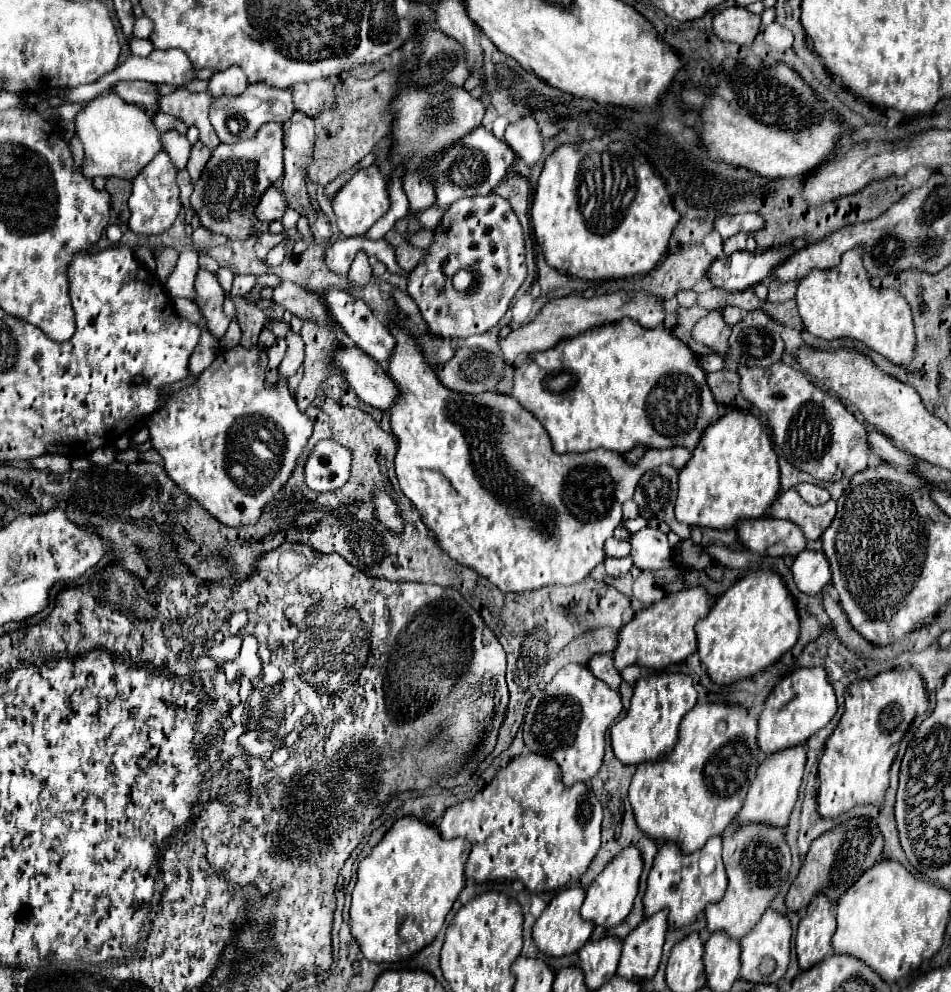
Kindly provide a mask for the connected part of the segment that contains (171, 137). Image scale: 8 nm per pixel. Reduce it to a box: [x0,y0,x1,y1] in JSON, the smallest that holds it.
[160,130,190,170]

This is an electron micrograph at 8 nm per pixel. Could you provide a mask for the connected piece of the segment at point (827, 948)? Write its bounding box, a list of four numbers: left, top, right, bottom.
[796,894,836,970]

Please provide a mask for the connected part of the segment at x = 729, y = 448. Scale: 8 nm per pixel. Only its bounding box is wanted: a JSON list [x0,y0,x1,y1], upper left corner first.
[676,410,780,528]

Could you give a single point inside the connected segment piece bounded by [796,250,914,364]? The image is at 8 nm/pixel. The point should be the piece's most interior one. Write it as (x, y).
(838, 303)

